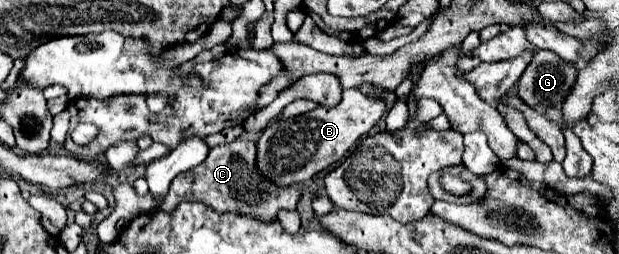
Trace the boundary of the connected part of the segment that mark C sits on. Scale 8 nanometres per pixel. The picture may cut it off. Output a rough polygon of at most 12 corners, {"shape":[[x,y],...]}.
{"shape":[[244,137],[178,173],[162,203],[180,201],[276,219],[300,185],[278,189],[254,169]]}

